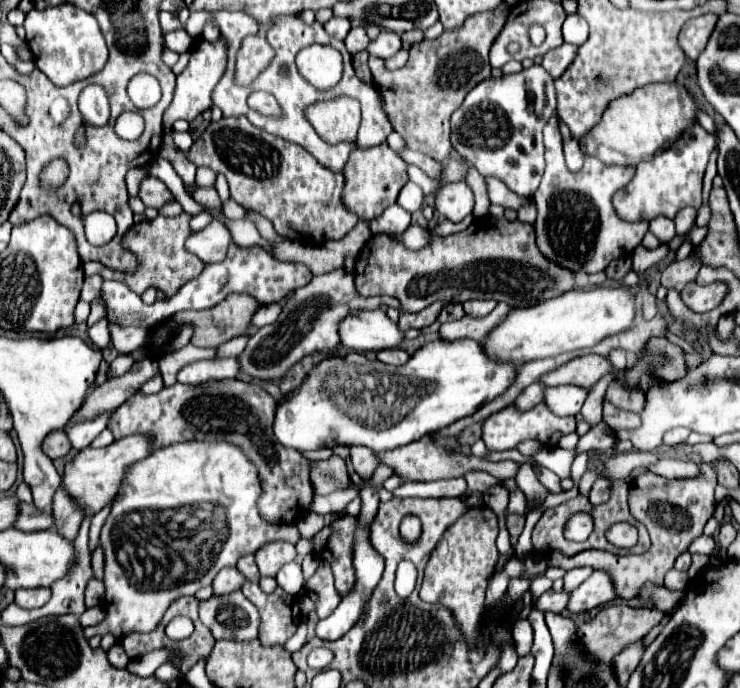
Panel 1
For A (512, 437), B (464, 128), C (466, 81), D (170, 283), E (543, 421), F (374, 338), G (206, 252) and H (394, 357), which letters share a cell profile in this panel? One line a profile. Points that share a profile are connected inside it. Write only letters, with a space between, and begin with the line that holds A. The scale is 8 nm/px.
A E
B
C
D
F
G
H

